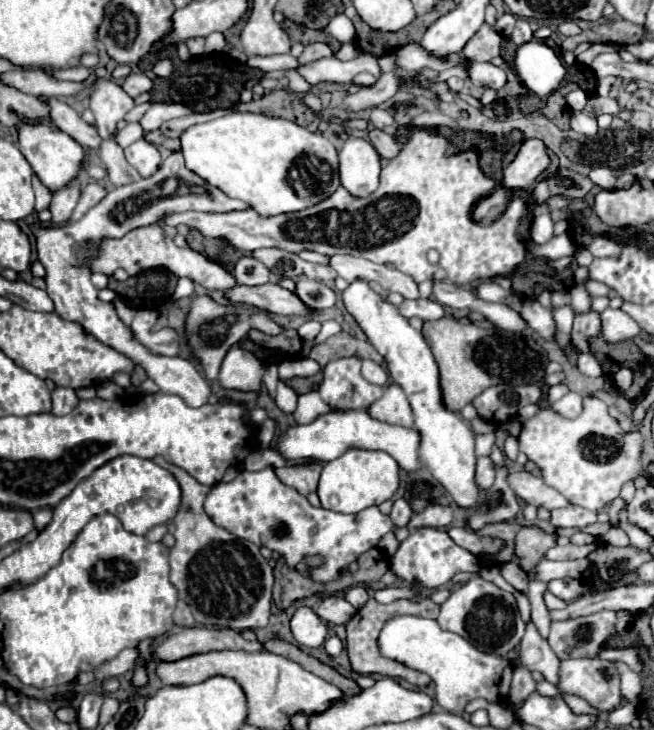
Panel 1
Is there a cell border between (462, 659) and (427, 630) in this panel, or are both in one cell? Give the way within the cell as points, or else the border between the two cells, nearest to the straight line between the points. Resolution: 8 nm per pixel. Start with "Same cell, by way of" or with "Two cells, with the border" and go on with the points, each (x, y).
Same cell, by way of (461, 659)

